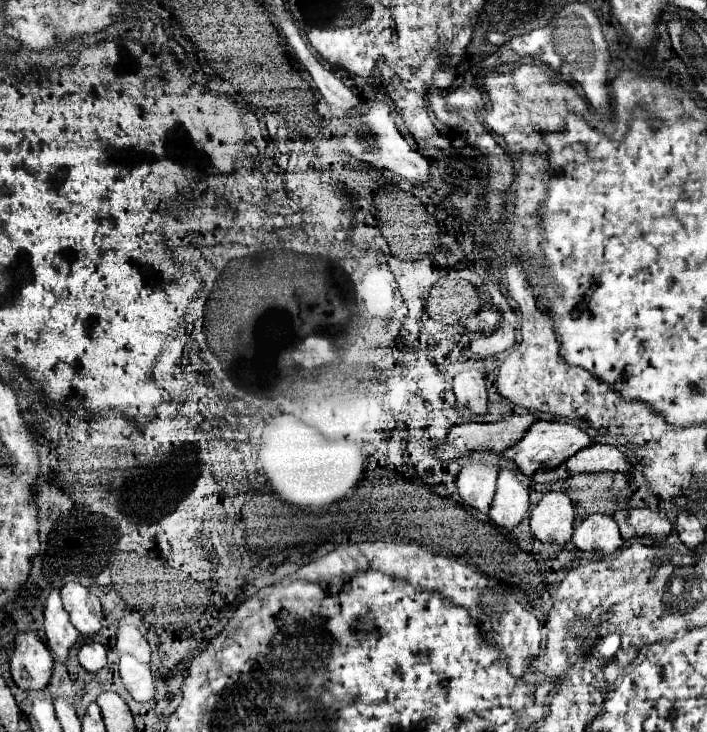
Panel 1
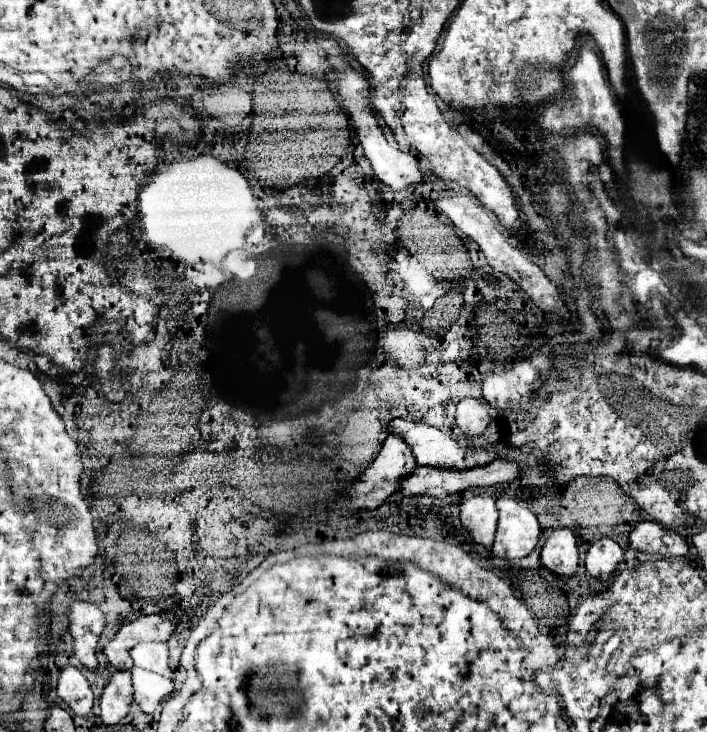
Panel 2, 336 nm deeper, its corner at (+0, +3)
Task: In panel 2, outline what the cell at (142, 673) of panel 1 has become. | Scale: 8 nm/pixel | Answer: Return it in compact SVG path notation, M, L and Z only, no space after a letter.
M133 667L131 669L131 679L133 679L133 699L145 713L153 713L155 707L173 693L173 681L165 679L161 675L149 673L145 669Z

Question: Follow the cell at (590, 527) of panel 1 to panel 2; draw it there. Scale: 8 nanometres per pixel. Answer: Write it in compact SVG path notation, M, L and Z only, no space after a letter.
M603 537L591 543L585 557L585 567L591 577L607 581L611 573L617 569L621 559L623 559L623 549L619 547L619 543L609 537Z

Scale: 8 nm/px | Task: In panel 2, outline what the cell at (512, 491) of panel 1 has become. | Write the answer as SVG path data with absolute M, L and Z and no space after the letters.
M499 497L499 523L493 541L493 553L505 559L519 559L529 555L539 543L539 523L531 509L523 507L513 497Z

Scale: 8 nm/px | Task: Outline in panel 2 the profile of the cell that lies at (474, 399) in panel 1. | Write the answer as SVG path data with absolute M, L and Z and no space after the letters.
M467 397L457 405L457 425L465 437L481 435L489 425L489 409L483 401Z

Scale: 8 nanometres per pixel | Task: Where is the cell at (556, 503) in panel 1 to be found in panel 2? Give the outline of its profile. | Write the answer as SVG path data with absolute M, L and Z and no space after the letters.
M567 527L555 529L543 543L541 563L557 575L565 575L565 577L573 575L579 563L579 549L577 549L575 533Z

